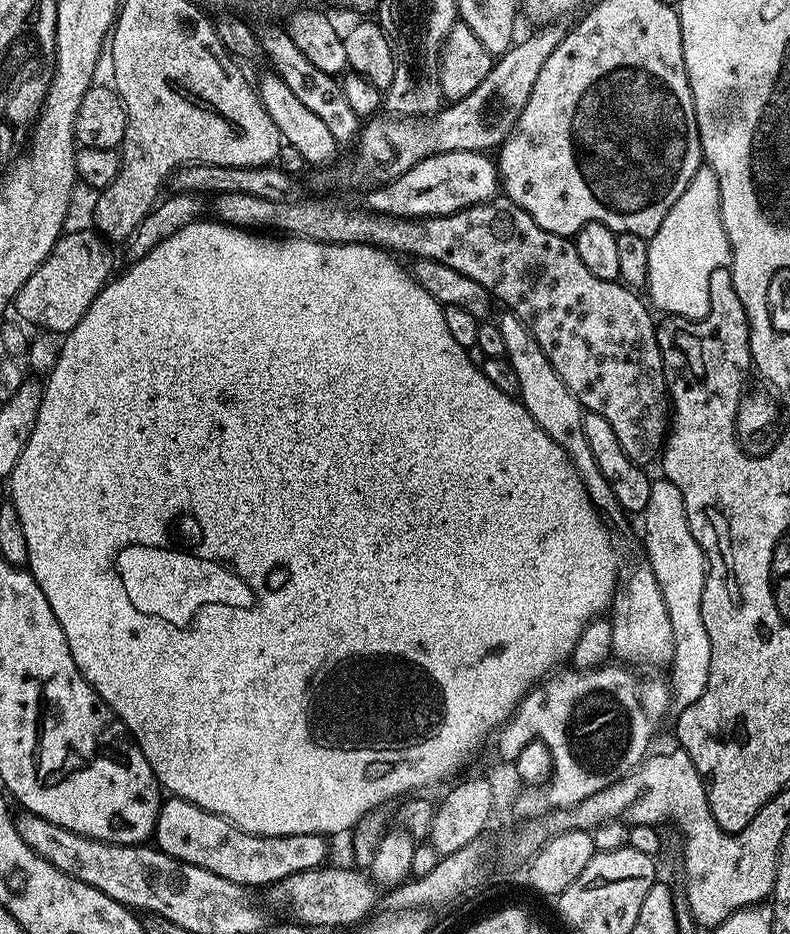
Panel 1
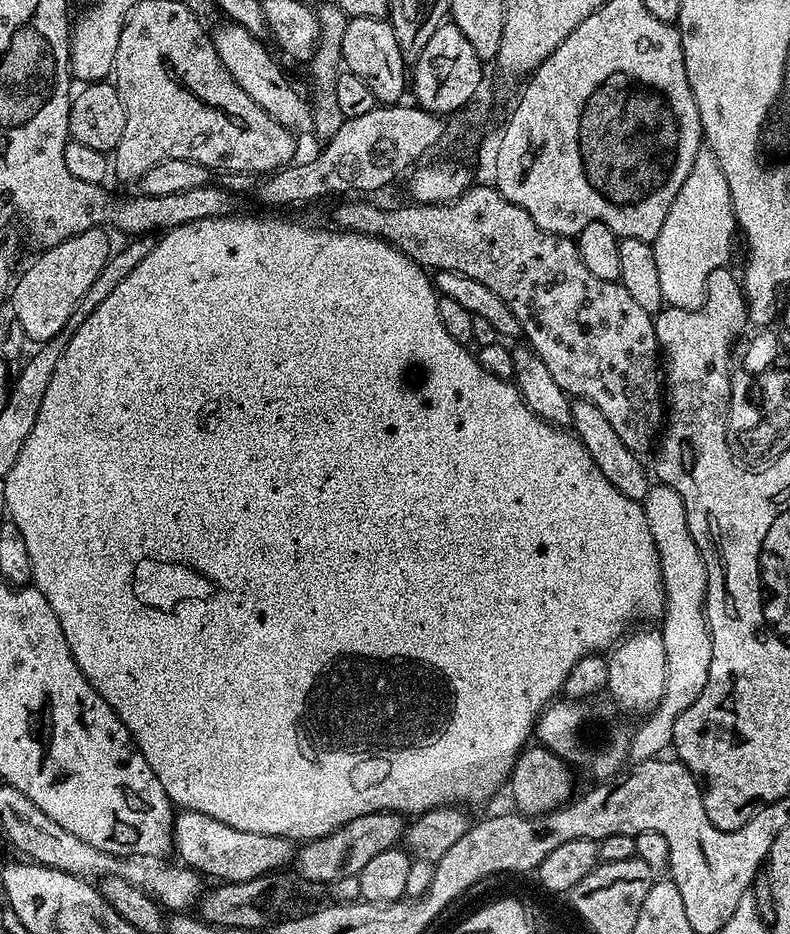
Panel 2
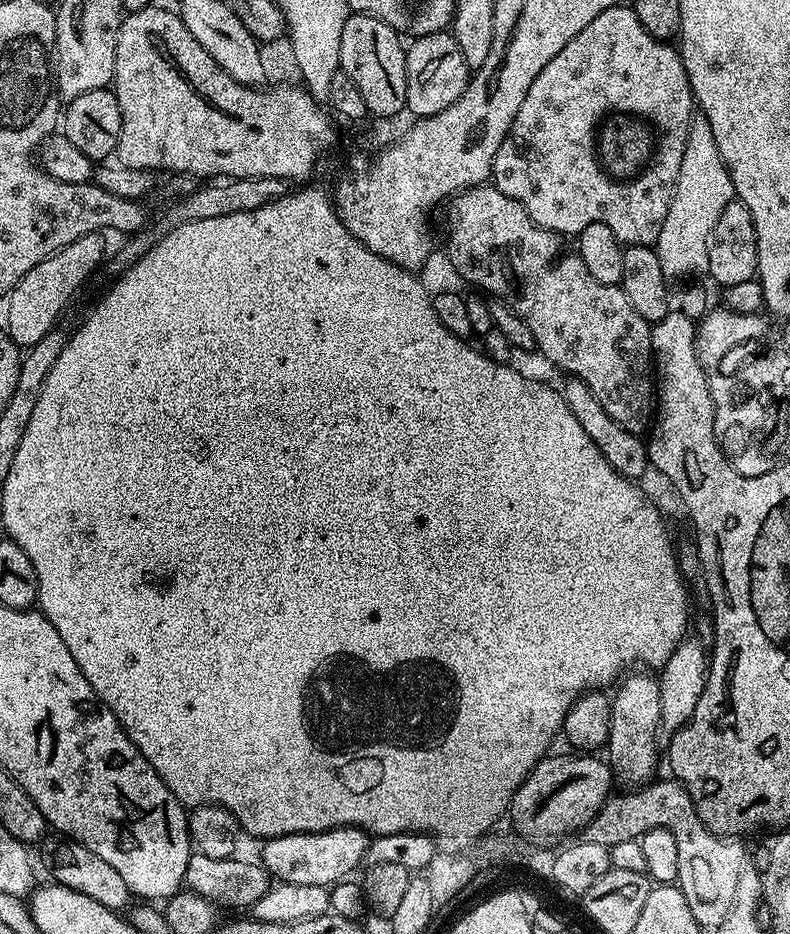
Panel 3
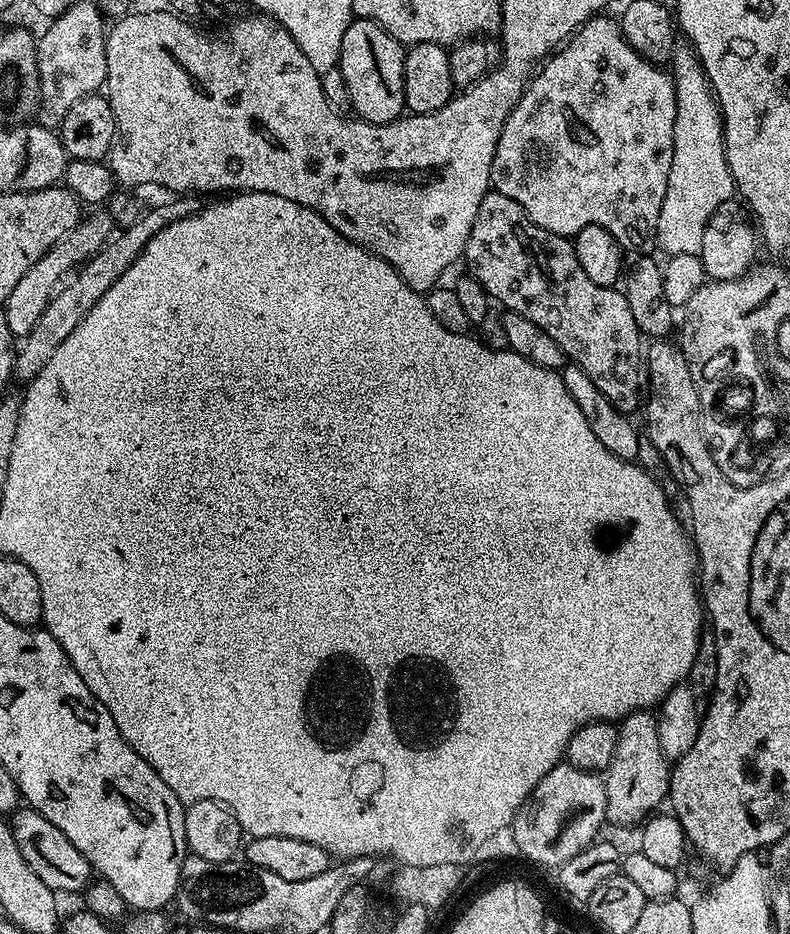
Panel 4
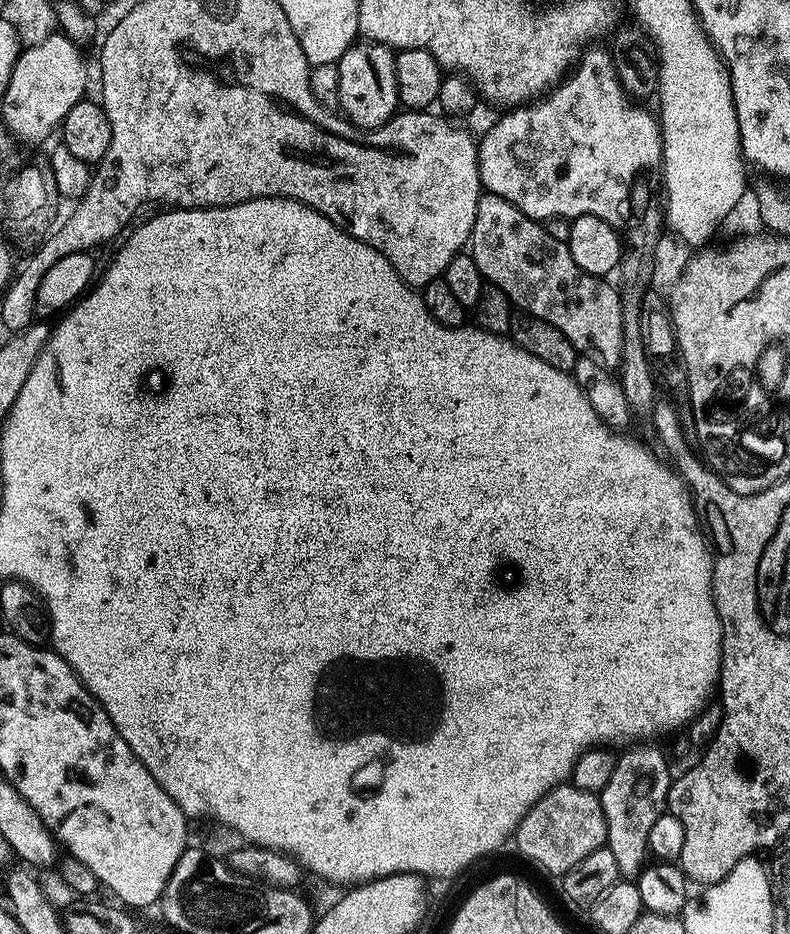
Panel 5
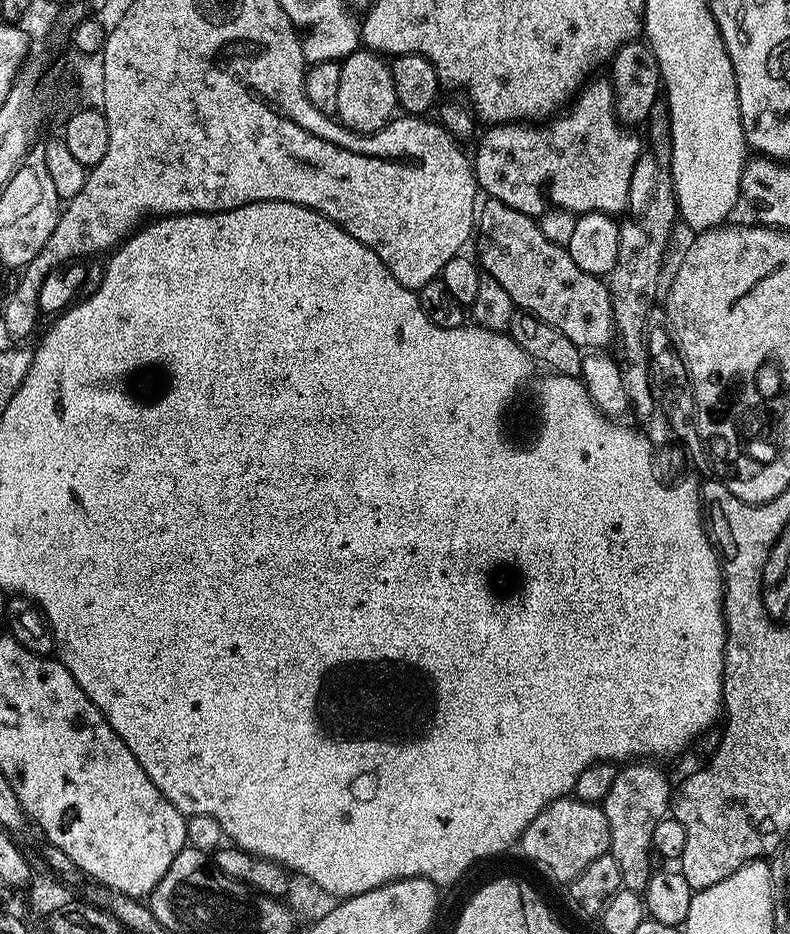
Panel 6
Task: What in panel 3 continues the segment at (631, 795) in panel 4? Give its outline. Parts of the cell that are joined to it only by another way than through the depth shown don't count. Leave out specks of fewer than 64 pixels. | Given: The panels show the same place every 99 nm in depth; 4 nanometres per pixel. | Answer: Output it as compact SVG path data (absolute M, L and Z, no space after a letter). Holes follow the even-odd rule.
M647 671L637 676L628 674L615 689L611 697L612 721L606 745L607 763L610 765L615 779L624 786L643 786L657 775L656 772L656 734L661 731L659 702L659 682L655 675ZM645 672L645 673L644 673ZM652 675L652 676L647 676ZM624 684L624 685L623 685ZM621 687L621 688L620 688ZM620 688L620 689L619 689ZM656 772L656 773L655 773Z

